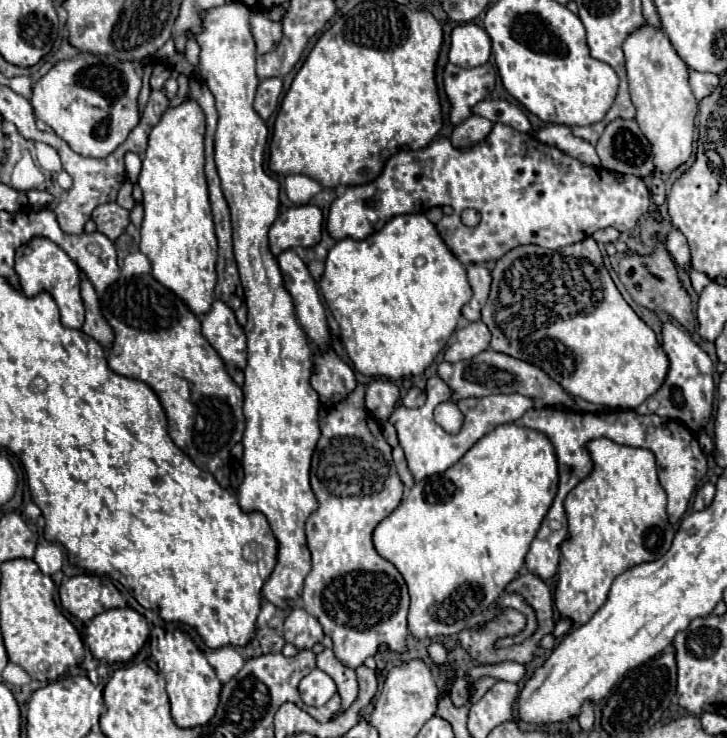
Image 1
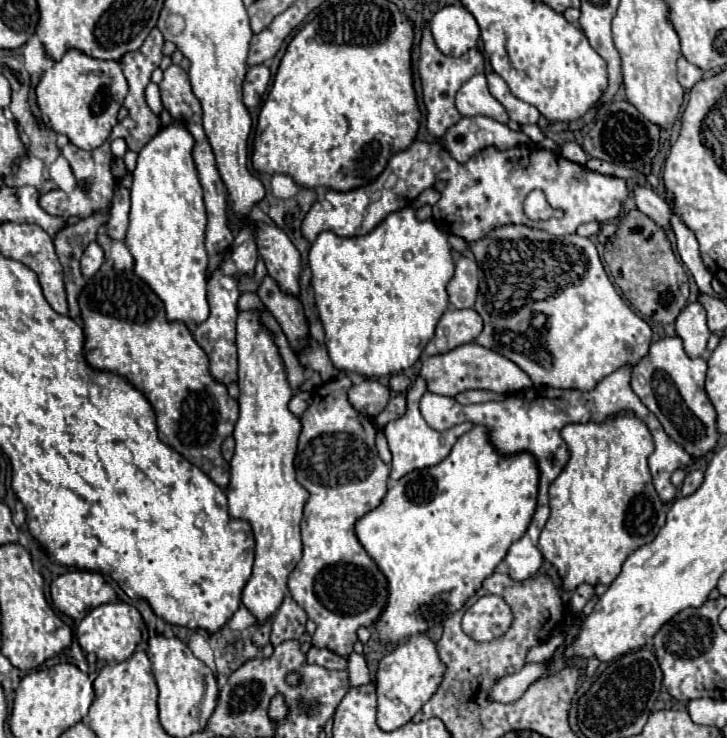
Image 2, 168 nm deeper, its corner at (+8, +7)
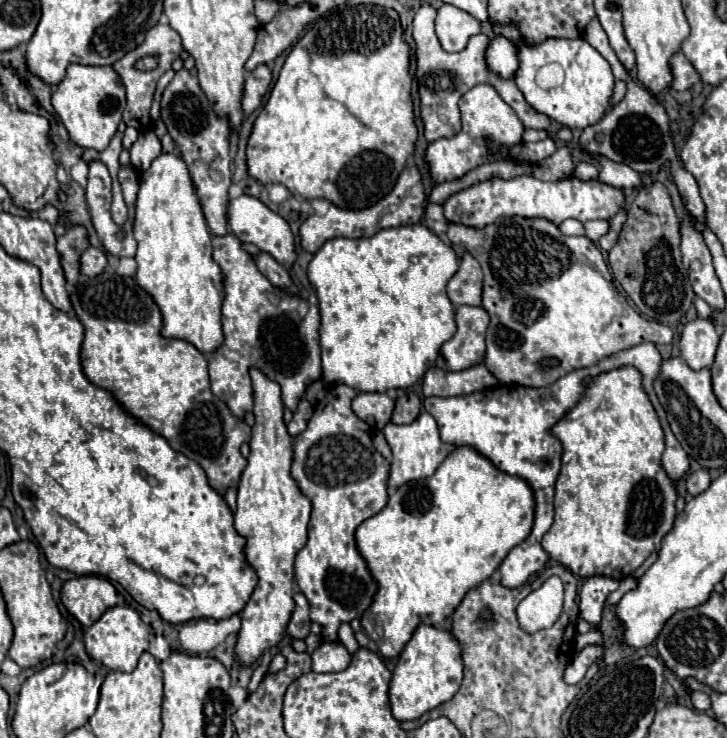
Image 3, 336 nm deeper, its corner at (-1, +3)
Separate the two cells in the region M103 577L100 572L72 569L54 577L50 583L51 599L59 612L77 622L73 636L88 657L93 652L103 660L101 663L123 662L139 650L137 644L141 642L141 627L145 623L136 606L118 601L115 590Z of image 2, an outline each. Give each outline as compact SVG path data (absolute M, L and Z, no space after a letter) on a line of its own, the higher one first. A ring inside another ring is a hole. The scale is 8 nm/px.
M72 569L50 583L51 599L59 612L79 622L93 608L118 601L100 572Z
M122 601L101 604L93 608L85 618L77 622L73 630L81 650L89 657L91 652L103 660L101 663L116 663L127 660L140 646L137 646L142 639L141 627L145 627L144 619L132 604L125 604Z

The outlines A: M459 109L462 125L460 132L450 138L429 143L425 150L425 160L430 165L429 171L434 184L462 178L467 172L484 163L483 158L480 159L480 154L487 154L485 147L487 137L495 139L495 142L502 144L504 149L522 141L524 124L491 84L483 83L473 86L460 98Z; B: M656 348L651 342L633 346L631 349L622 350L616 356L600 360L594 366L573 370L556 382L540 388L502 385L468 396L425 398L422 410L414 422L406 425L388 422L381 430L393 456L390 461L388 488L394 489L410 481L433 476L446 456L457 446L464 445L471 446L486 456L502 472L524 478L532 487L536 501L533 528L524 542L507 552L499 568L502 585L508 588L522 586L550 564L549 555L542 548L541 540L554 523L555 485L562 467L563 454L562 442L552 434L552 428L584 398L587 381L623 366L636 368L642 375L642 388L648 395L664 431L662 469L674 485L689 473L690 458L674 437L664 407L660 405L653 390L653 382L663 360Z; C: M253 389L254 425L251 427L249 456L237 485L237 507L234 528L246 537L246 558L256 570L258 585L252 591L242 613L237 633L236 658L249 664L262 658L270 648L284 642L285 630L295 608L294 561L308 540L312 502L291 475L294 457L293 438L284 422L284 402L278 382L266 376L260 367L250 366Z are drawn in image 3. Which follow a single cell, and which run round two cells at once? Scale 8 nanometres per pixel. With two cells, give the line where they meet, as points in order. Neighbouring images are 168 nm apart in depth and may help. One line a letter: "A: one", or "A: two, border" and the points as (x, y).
A: one
B: two, border (422, 410), (426, 411), (435, 421), (439, 437), (443, 441), (453, 443), (456, 446)
C: one

